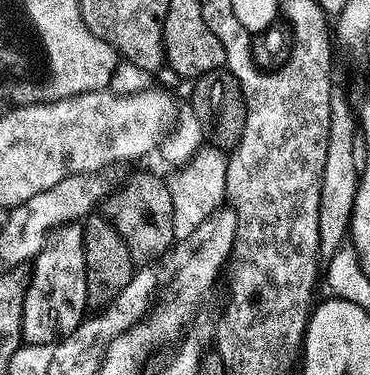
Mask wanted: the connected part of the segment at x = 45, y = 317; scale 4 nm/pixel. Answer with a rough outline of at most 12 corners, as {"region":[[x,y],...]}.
{"region":[[82,224],[34,257],[22,338],[53,344],[88,308]]}

